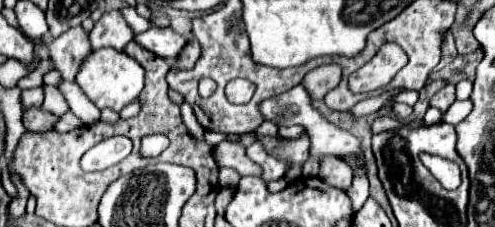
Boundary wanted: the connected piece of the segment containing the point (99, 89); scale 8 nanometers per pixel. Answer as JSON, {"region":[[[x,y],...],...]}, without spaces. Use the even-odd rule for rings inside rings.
{"region":[[[100,48],[88,56],[84,66],[80,68],[76,76],[76,84],[84,90],[84,94],[100,108],[110,108],[114,112],[120,112],[124,106],[138,100],[140,92],[144,90],[144,68],[130,58],[124,52],[112,50],[112,48]]]}

